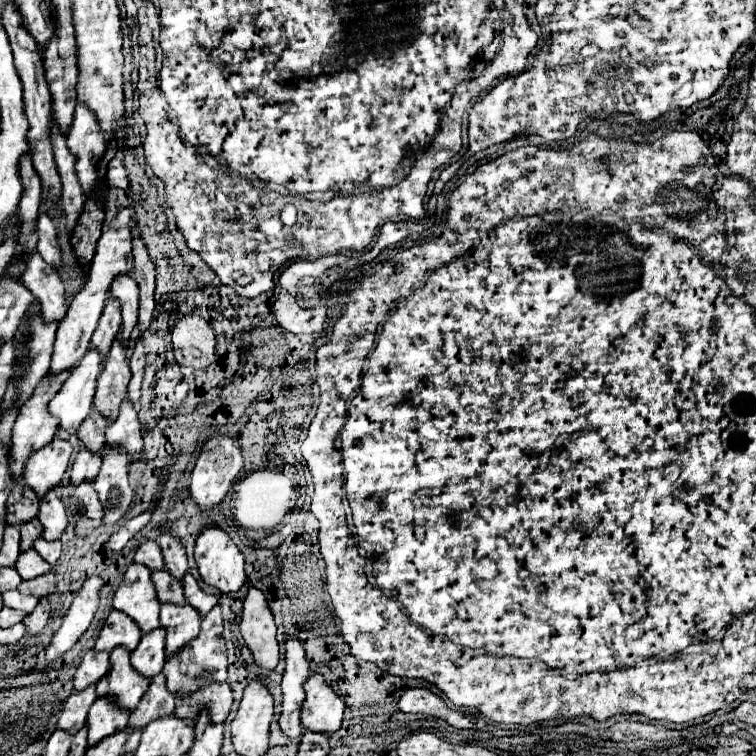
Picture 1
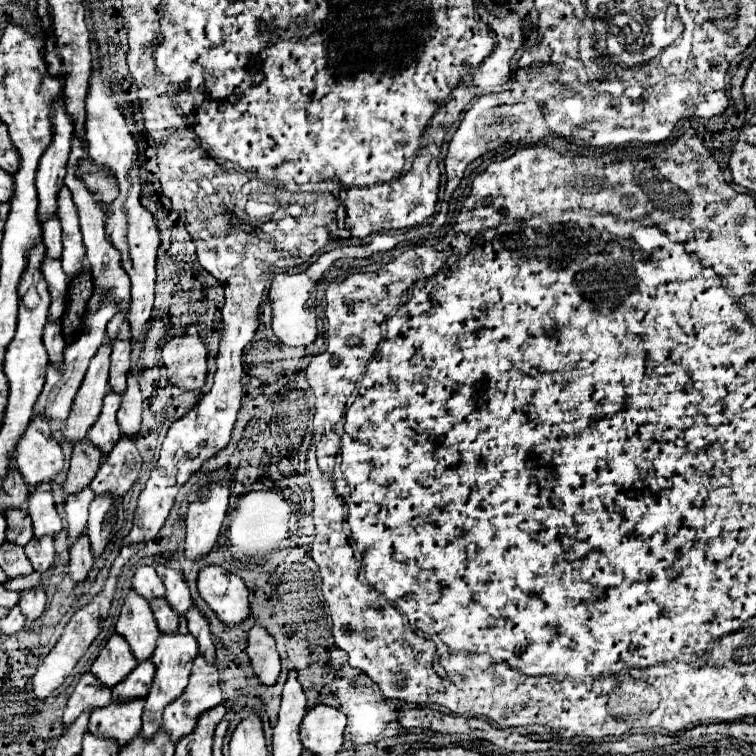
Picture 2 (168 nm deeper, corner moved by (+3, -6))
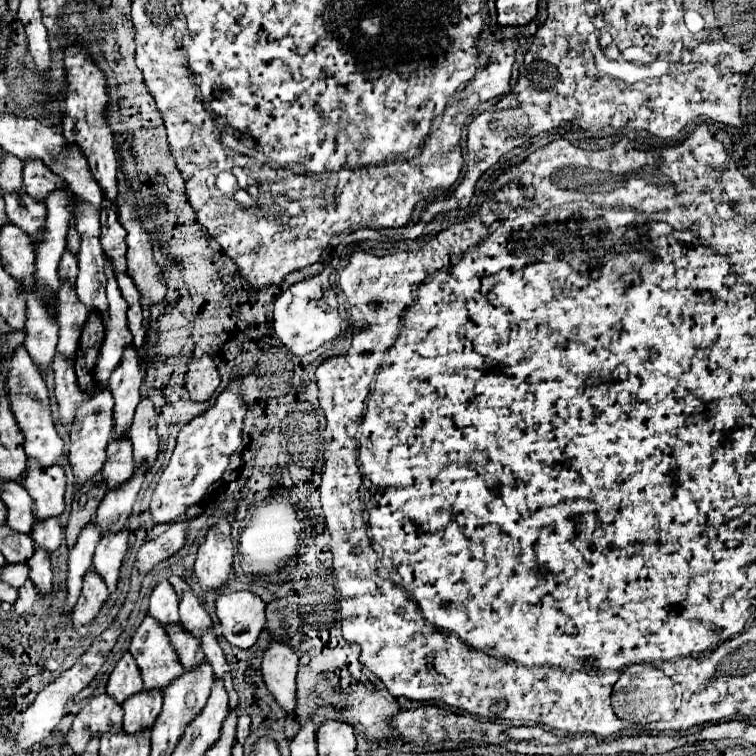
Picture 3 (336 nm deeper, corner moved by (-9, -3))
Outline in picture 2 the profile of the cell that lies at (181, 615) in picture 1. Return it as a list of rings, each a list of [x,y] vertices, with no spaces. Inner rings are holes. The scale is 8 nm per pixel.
[[[170,632],[170,634],[160,634],[156,650],[152,654],[152,662],[156,664],[156,676],[152,682],[152,688],[146,696],[146,706],[144,706],[144,716],[142,716],[142,732],[144,736],[152,736],[160,724],[162,724],[162,710],[164,706],[174,700],[176,696],[180,696],[180,692],[184,692],[186,684],[188,684],[188,676],[190,676],[190,668],[192,668],[192,660],[196,658],[198,648],[196,648],[196,638],[192,634],[178,634],[178,632]]]

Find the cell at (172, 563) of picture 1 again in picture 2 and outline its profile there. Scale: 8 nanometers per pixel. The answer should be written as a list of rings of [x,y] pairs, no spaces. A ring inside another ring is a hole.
[[[158,564],[156,572],[166,586],[166,602],[178,614],[186,614],[186,610],[192,606],[192,598],[190,598],[190,588],[188,588],[184,576],[178,570],[172,570],[164,564]]]

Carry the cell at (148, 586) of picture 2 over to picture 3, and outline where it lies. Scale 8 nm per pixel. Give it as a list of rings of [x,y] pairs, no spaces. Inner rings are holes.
[[[160,581],[150,595],[150,611],[148,611],[162,627],[178,625],[178,601],[172,585],[168,581]]]

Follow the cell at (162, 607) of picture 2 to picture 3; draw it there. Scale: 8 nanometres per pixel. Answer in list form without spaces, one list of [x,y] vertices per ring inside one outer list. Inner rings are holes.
[[[180,625],[166,627],[166,633],[168,633],[170,643],[176,649],[178,659],[182,661],[184,669],[194,669],[196,665],[200,665],[200,661],[204,661],[204,653],[202,653],[200,641],[194,639],[190,633],[186,633]]]

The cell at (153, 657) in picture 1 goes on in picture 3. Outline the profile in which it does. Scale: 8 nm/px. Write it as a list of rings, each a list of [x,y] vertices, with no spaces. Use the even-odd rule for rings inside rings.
[[[154,689],[150,693],[142,691],[128,701],[124,701],[124,729],[126,733],[140,733],[146,729],[152,729],[160,709],[162,709],[162,697],[160,691]]]

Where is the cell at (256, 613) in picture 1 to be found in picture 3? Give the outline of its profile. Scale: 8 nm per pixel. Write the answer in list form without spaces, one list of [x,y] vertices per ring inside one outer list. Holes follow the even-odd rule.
[[[278,641],[272,643],[262,659],[262,677],[268,691],[286,713],[294,713],[296,709],[296,673],[298,655]]]

